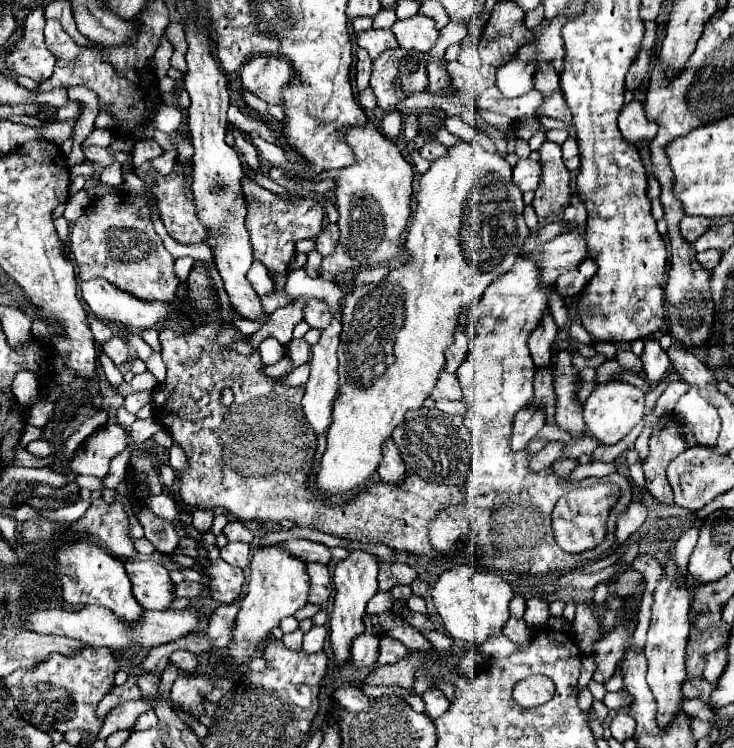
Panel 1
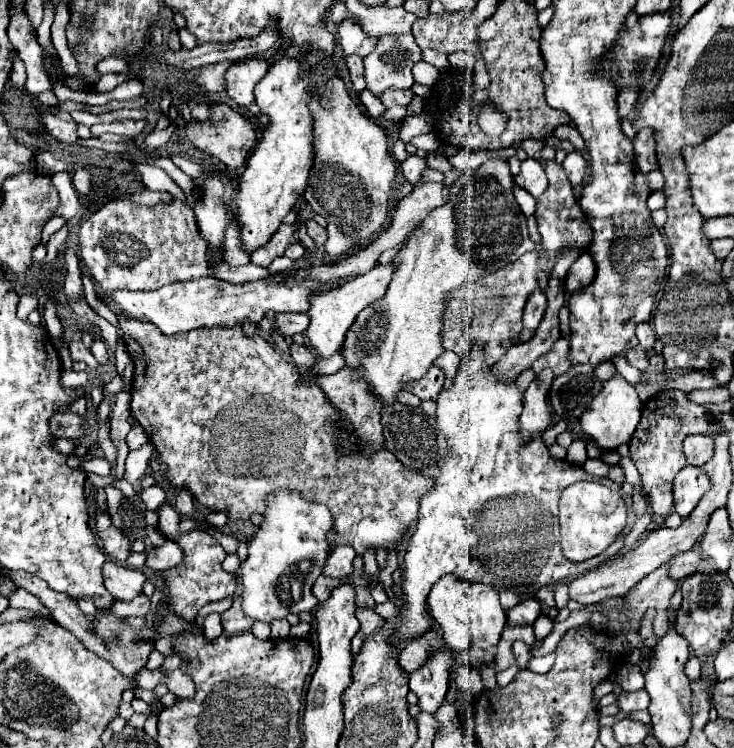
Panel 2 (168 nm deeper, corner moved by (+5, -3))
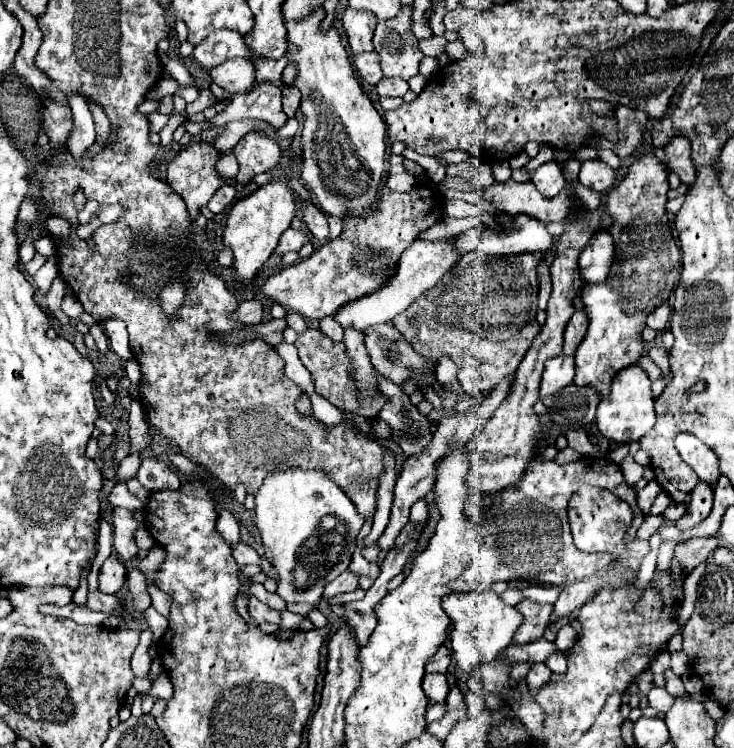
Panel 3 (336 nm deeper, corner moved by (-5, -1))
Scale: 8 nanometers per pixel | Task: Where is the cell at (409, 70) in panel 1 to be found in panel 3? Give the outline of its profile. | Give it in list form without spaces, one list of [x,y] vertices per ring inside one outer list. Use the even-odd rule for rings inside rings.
[[[402,7],[402,13],[390,21],[380,21],[374,33],[374,49],[382,59],[384,77],[410,79],[418,75],[422,51],[412,29],[412,7]]]

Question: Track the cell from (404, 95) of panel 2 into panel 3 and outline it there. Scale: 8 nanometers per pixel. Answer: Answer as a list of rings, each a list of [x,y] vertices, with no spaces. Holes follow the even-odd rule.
[[[382,79],[376,85],[378,95],[386,95],[386,97],[404,97],[404,93],[408,91],[408,83],[404,79]]]

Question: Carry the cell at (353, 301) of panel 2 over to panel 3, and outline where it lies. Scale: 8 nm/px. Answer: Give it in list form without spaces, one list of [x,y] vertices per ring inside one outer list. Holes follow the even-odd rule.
[[[444,239],[444,241],[414,241],[400,257],[398,267],[394,271],[394,275],[376,291],[350,301],[348,305],[340,307],[332,317],[336,319],[336,323],[340,323],[342,327],[354,327],[356,331],[364,331],[372,325],[380,325],[386,321],[392,321],[396,315],[400,315],[402,311],[406,311],[422,293],[426,293],[428,289],[432,289],[442,275],[456,263],[458,255],[454,251],[452,245],[454,239]]]

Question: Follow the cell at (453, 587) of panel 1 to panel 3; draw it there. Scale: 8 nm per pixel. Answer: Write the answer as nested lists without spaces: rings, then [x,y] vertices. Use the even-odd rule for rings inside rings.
[[[468,591],[468,593],[448,593],[442,599],[442,609],[452,619],[450,645],[452,655],[460,669],[472,673],[480,663],[490,663],[498,657],[502,649],[512,643],[516,629],[522,625],[522,613],[506,605],[494,591]]]

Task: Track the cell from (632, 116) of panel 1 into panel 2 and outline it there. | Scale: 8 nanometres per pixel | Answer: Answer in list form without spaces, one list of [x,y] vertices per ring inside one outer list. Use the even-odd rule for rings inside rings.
[[[642,129],[636,133],[634,139],[634,151],[636,151],[636,163],[642,173],[650,173],[658,169],[658,159],[656,159],[656,139],[652,129]]]

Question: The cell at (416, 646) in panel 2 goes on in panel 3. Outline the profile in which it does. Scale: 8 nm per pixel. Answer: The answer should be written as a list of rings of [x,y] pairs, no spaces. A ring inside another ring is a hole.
[[[442,645],[436,655],[426,663],[426,673],[446,673],[450,667],[450,653],[448,649]]]

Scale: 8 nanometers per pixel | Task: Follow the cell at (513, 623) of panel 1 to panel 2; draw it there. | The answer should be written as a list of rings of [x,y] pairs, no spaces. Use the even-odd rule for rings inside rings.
[[[516,641],[514,643],[514,655],[516,655],[516,663],[518,663],[518,669],[528,669],[528,661],[532,657],[530,653],[530,647],[524,643],[524,641]]]

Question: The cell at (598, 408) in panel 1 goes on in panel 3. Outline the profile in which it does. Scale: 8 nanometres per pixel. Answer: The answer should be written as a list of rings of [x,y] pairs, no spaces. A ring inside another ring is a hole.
[[[630,365],[620,373],[616,373],[610,393],[600,401],[596,409],[596,425],[600,433],[606,439],[616,443],[632,443],[644,437],[644,433],[648,433],[654,427],[654,421],[656,421],[654,397],[652,397],[650,379],[646,377],[646,373],[636,365]]]

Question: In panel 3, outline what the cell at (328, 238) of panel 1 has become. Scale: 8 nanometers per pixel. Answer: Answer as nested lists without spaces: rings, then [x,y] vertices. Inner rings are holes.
[[[300,199],[300,209],[304,213],[304,223],[310,229],[310,233],[318,241],[328,241],[328,217],[316,205],[306,203],[304,199]]]

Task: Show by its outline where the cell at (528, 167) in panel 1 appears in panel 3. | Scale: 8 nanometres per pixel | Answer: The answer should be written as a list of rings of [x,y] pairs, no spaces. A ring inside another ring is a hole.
[[[548,161],[548,163],[542,163],[542,165],[534,171],[532,183],[536,185],[536,189],[538,189],[544,197],[552,199],[552,197],[556,197],[556,193],[560,193],[560,189],[564,189],[566,179],[564,179],[562,169],[558,167],[558,163],[556,163],[556,161]]]

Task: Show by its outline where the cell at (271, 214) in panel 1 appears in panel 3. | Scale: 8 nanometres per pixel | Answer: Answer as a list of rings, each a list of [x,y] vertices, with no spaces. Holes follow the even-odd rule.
[[[286,229],[284,233],[282,233],[282,237],[280,237],[280,243],[278,243],[278,247],[274,249],[274,253],[276,255],[284,255],[286,251],[300,251],[300,247],[304,245],[304,243],[308,243],[310,239],[308,239],[308,235],[304,233],[304,231],[294,231],[294,229]]]

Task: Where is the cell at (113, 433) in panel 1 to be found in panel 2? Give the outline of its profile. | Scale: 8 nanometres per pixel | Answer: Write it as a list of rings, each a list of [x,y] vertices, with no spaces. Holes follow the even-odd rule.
[[[106,487],[106,501],[110,505],[108,513],[114,517],[120,511],[120,505],[122,505],[122,493],[116,487]]]

